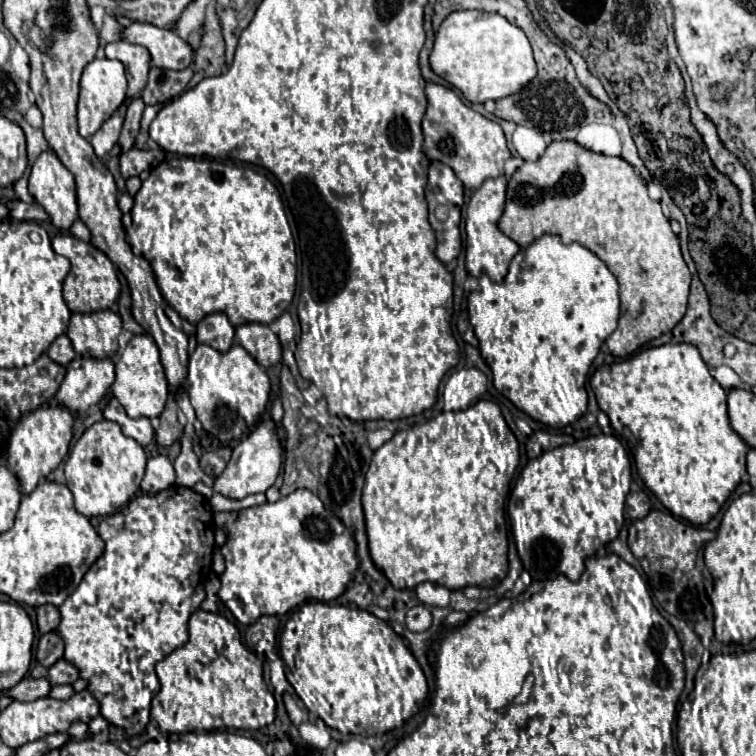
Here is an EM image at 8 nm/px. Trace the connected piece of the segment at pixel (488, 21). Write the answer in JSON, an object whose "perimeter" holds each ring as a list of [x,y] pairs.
{"perimeter":[[[486,11],[450,13],[436,33],[434,49],[430,55],[430,65],[434,73],[438,73],[452,87],[456,87],[470,103],[484,103],[488,99],[498,101],[502,97],[514,95],[522,91],[536,77],[536,61],[532,55],[530,41],[526,39],[526,33],[518,25],[510,23],[506,17],[500,17],[498,13],[486,13]]]}

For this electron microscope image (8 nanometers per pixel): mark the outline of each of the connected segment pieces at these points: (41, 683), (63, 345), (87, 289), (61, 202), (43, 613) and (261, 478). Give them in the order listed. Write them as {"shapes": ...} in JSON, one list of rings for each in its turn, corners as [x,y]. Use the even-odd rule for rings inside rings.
{"shapes":[[[[26,677],[24,681],[20,681],[14,689],[4,691],[8,695],[12,695],[16,701],[36,701],[36,699],[44,699],[50,695],[50,681],[48,679],[32,679]]],[[[60,335],[48,349],[48,357],[60,365],[68,365],[74,357],[76,357],[76,351],[70,343],[70,339],[66,335]]],[[[60,233],[52,239],[52,249],[58,255],[64,255],[70,261],[70,273],[64,279],[64,299],[70,307],[70,311],[78,311],[78,313],[92,313],[92,311],[100,311],[100,309],[110,309],[120,293],[120,281],[118,281],[118,271],[112,265],[112,261],[100,253],[100,249],[96,249],[94,245],[80,241],[76,237],[72,237],[70,233]]],[[[44,151],[36,159],[30,171],[28,191],[46,209],[58,229],[68,229],[74,219],[78,219],[74,177],[60,163],[56,153]]],[[[42,605],[38,607],[38,631],[40,633],[50,633],[60,625],[60,611],[54,605]]],[[[272,419],[260,421],[254,427],[254,431],[234,447],[224,473],[216,477],[214,491],[220,491],[222,495],[234,499],[242,499],[252,493],[266,493],[266,489],[274,485],[280,469],[282,469],[282,439],[278,433],[278,425]]]]}

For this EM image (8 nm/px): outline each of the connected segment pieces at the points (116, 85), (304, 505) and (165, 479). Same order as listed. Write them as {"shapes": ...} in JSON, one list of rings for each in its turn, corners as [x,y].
{"shapes":[[[[94,59],[86,65],[80,79],[80,101],[78,101],[78,129],[82,137],[94,135],[102,123],[124,103],[126,99],[126,73],[120,61]]],[[[296,489],[276,503],[264,503],[234,513],[216,513],[216,527],[228,533],[228,541],[220,547],[226,559],[226,571],[220,575],[222,587],[218,591],[224,605],[240,623],[254,623],[262,615],[284,615],[300,603],[310,599],[332,601],[340,597],[358,569],[356,541],[344,523],[324,509],[318,495],[308,489]]],[[[164,455],[150,457],[148,465],[146,465],[146,473],[140,483],[142,491],[144,493],[158,493],[162,489],[172,487],[174,483],[176,483],[176,471],[174,471],[172,461]]]]}

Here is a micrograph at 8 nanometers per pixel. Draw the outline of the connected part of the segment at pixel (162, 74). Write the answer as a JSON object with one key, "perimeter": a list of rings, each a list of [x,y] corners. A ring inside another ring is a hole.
{"perimeter":[[[152,67],[148,75],[148,83],[142,91],[142,99],[146,105],[156,105],[156,103],[166,103],[172,97],[180,95],[188,81],[192,79],[192,69],[182,69],[182,71],[166,71]]]}

